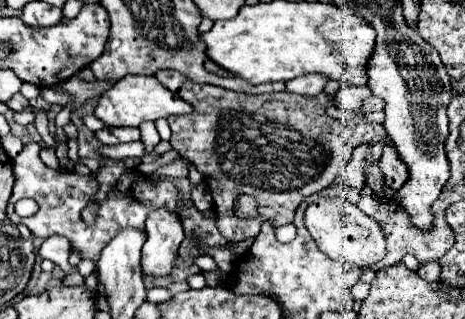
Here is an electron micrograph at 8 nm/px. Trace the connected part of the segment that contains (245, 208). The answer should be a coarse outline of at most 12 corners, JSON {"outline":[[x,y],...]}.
{"outline":[[253,197],[236,201],[236,217],[255,218],[258,204]]}

